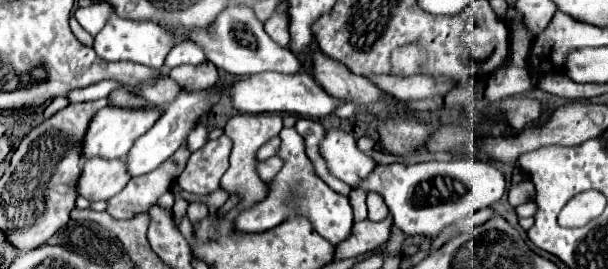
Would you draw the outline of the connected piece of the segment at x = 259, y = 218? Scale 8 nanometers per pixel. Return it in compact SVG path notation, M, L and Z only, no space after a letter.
M284 128L280 132L280 138L282 138L282 148L280 148L278 156L284 160L284 168L270 182L270 186L272 186L270 194L262 202L258 202L256 206L244 210L234 220L234 228L240 230L240 232L264 232L272 226L282 224L292 214L300 214L300 216L310 220L310 224L314 226L314 230L322 238L326 238L332 244L340 244L342 240L346 240L350 236L350 230L352 230L352 224L354 224L352 222L352 206L350 206L348 198L332 192L314 174L312 162L308 160L308 156L304 156L304 144L302 144L302 140L300 140L300 136L296 134L294 128Z

